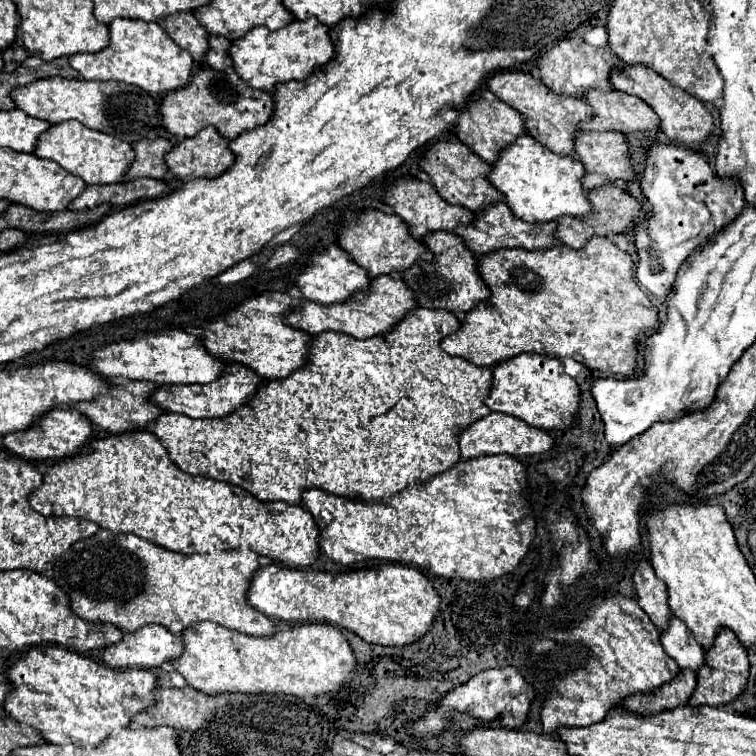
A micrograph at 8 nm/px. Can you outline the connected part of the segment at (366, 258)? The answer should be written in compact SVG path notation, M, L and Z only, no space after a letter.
M366 210L358 216L348 214L346 226L342 228L342 234L340 234L340 246L358 264L362 264L362 268L366 268L372 278L392 274L392 272L404 272L406 268L416 264L418 258L422 262L434 262L432 252L426 248L426 244L410 236L410 228L406 226L406 222L400 216L388 214L382 210Z

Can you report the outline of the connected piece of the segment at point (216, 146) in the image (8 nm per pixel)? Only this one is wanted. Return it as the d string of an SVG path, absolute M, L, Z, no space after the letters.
M214 126L204 128L194 138L176 144L166 156L170 172L178 178L216 178L236 162L230 150L230 140L224 138Z

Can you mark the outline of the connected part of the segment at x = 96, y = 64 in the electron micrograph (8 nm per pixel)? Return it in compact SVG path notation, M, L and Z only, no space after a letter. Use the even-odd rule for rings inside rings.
M114 20L110 26L110 46L104 48L102 52L96 54L74 54L70 56L70 66L80 72L84 80L118 80L126 84L140 86L146 92L156 92L156 94L166 94L172 92L174 88L182 88L188 84L190 74L192 74L192 56L178 48L174 40L170 40L168 32L158 24L158 22L142 22L142 20Z

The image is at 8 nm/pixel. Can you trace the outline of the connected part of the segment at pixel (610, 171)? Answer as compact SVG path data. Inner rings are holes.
M580 132L576 138L576 154L586 168L586 176L582 184L588 190L614 184L614 182L628 182L638 174L630 160L628 140L620 132Z

